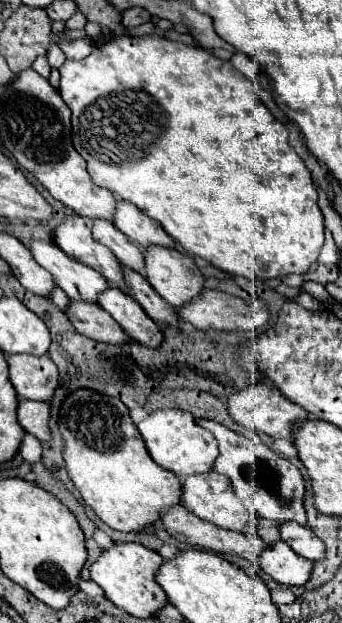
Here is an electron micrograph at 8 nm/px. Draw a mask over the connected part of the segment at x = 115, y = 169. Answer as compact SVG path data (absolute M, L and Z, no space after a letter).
M115 36L109 42L93 46L93 52L83 60L65 60L59 68L61 86L59 94L65 104L73 110L73 146L85 158L87 170L97 186L103 186L123 200L133 202L141 212L159 222L165 232L183 244L183 248L199 258L205 258L213 266L229 272L232 276L243 276L251 281L258 278L270 280L287 274L303 274L315 264L319 250L323 246L323 214L317 206L317 192L313 188L311 172L299 158L299 154L289 146L289 130L283 122L273 118L273 114L255 96L255 86L249 78L237 72L229 62L215 58L211 52L187 46L183 42L171 42L161 36Z

